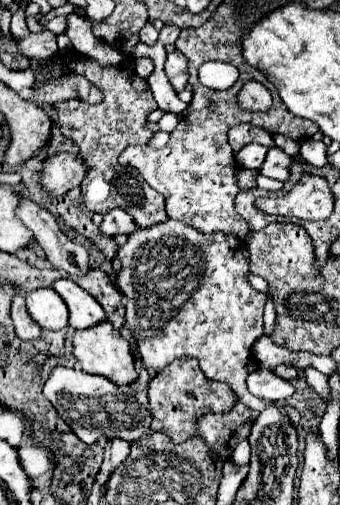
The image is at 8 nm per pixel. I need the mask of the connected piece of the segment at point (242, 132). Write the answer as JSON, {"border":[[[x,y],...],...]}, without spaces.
{"border":[[[241,123],[230,129],[228,134],[228,142],[233,151],[237,153],[239,149],[243,149],[247,143],[261,143],[265,147],[275,147],[275,141],[271,137],[271,133],[259,129],[259,127],[251,127],[249,123]]]}

